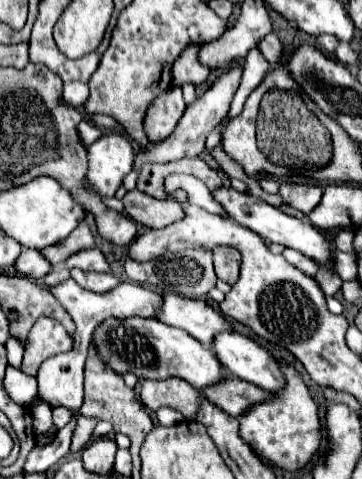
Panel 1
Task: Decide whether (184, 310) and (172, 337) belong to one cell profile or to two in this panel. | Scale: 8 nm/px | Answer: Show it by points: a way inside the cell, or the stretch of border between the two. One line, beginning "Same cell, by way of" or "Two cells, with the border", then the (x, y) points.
Two cells, with the border (158, 319), (161, 322), (165, 322), (165, 324), (185, 330), (187, 334), (201, 342), (205, 348), (213, 348)

